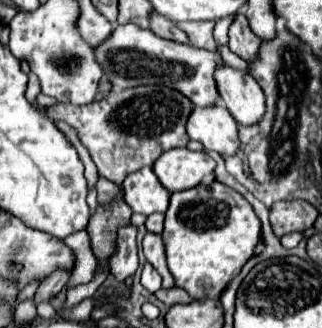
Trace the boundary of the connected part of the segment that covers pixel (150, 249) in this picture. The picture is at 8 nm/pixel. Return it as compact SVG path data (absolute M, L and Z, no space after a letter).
M147 232L145 238L143 238L143 254L145 258L153 264L153 268L163 276L163 290L169 290L175 286L175 280L167 268L167 262L165 262L165 250L163 250L163 242L161 242L161 236L157 234L151 234Z

